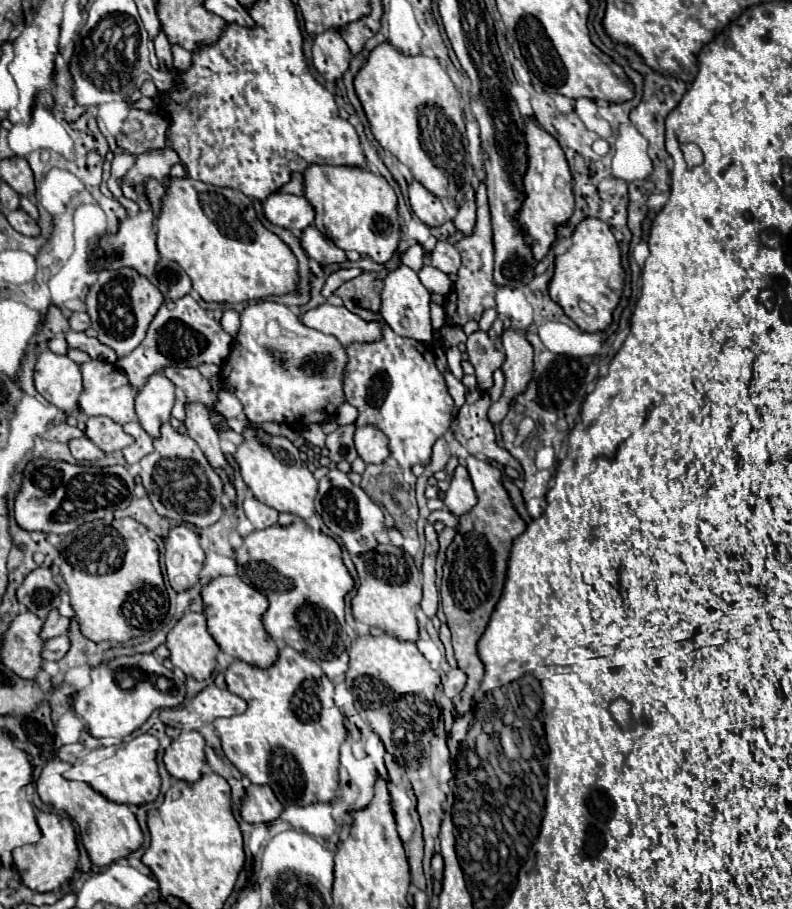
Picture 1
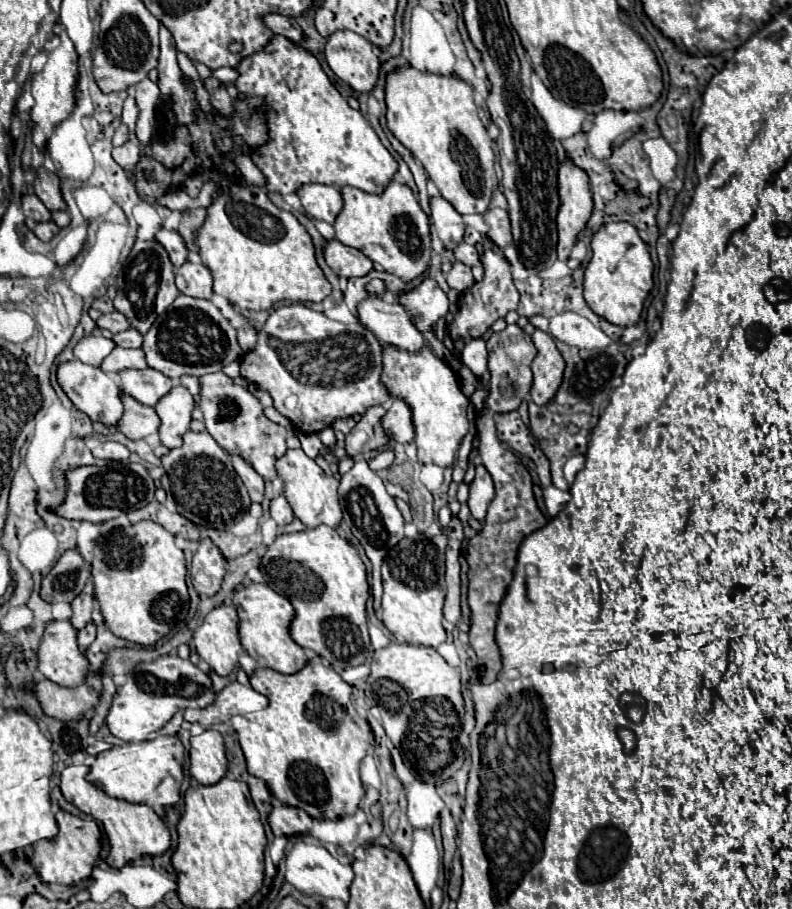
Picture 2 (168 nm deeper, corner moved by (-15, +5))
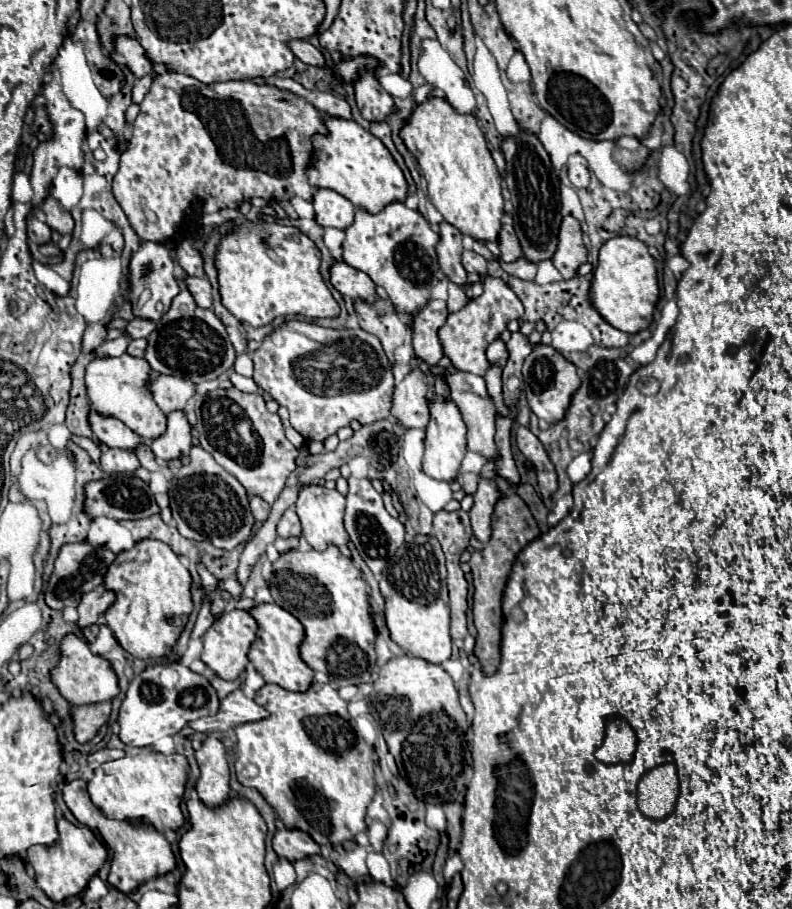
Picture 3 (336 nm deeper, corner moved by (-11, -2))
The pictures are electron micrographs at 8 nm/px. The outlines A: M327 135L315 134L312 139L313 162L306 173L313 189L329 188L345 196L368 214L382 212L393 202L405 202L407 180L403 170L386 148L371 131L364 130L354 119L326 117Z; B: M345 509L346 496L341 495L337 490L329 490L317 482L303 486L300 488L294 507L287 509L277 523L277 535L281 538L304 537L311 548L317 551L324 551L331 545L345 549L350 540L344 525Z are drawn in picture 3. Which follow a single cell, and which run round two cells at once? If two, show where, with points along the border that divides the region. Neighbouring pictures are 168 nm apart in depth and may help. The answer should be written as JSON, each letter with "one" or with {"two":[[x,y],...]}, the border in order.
{"A":"one","B":{"two":[[294,507],[300,522],[302,536]]}}

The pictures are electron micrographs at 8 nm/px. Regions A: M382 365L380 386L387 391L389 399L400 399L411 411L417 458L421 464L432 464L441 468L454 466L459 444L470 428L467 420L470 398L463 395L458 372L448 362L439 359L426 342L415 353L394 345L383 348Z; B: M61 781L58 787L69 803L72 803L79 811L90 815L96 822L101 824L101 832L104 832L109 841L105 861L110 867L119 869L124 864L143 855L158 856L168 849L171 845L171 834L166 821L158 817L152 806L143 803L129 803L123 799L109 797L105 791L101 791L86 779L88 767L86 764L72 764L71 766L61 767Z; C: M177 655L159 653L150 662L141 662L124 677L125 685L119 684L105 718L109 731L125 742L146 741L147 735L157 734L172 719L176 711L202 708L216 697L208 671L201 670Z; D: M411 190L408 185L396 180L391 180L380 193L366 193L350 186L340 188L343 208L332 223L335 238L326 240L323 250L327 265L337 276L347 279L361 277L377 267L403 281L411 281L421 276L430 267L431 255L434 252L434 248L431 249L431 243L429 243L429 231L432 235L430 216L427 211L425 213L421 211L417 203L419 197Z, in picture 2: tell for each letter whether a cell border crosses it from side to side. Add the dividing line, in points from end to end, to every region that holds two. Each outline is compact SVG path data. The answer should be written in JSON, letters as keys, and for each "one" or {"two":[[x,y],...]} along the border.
{"A":"one","B":"one","C":"one","D":{"two":[[335,238],[338,238],[348,246],[358,248],[375,266]]}}

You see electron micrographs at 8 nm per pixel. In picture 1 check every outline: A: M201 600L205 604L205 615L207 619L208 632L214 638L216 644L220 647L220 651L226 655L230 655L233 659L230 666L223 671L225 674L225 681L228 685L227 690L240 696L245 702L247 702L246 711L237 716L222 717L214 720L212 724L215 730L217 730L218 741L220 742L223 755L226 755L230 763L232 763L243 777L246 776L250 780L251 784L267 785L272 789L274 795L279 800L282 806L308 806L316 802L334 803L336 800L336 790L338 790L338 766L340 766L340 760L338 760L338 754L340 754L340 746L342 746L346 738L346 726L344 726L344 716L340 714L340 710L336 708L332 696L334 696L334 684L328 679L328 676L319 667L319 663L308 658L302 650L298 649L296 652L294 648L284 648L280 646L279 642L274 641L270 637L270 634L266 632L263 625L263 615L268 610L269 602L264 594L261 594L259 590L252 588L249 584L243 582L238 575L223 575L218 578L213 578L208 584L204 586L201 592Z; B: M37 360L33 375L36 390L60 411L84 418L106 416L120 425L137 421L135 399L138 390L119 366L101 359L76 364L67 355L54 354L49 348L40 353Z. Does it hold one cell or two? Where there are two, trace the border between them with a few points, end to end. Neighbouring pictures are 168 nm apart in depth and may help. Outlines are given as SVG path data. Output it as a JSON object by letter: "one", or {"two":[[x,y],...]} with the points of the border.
{"A":{"two":[[281,647],[278,650],[275,661],[267,667],[258,667],[240,659],[233,659]]},"B":{"two":[[80,364],[79,369],[83,390],[79,395],[78,405],[82,415]]}}

